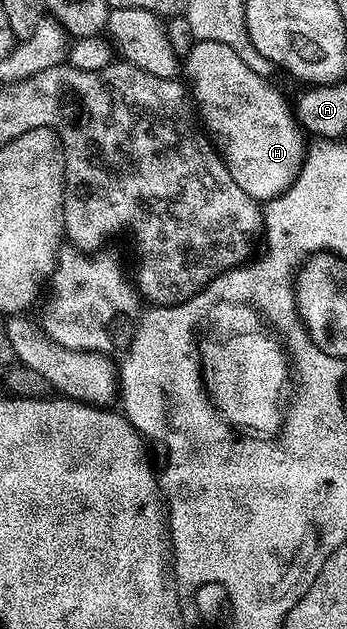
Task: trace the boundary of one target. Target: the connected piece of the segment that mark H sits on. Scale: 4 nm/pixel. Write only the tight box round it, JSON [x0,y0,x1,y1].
[185,41,305,203]

